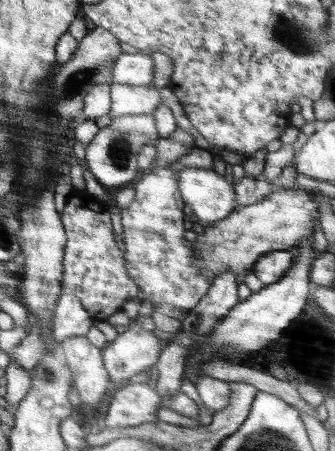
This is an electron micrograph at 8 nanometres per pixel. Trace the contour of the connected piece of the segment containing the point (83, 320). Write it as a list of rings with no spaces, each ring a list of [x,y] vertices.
[[[62,293],[53,318],[52,339],[62,343],[71,337],[86,337],[93,321],[94,319],[88,315],[83,306],[82,300],[75,295]]]

